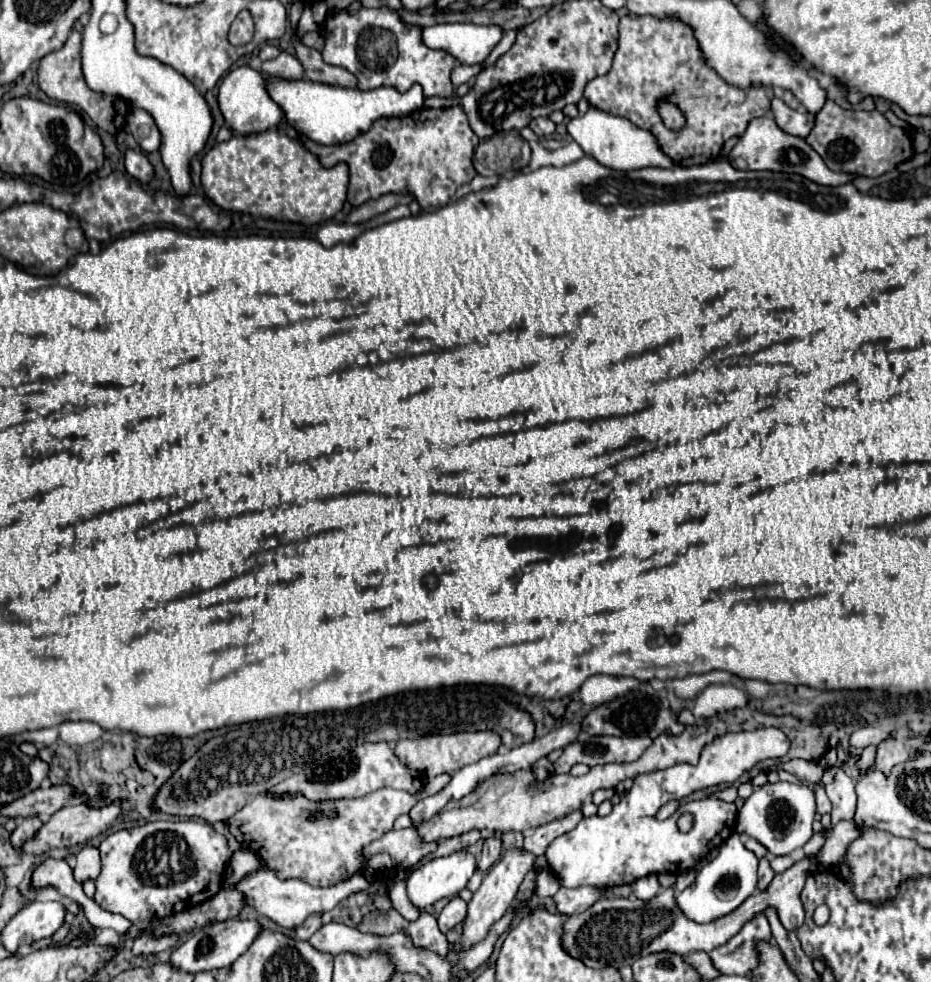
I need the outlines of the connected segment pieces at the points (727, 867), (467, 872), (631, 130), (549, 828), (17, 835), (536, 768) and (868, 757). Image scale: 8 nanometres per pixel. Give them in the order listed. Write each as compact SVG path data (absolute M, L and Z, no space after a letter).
M733 832L719 848L719 856L711 862L707 862L699 872L691 886L687 886L683 892L675 896L677 906L683 910L683 914L693 922L713 922L729 912L733 912L741 902L745 902L755 892L757 882L757 858L753 852L749 852L741 840L739 832Z
M467 850L435 858L409 874L407 896L413 906L429 908L437 900L457 896L467 886L475 868L475 856Z
M589 108L583 116L571 118L567 122L567 130L569 136L583 148L583 152L591 158L595 158L597 162L601 162L607 168L613 170L639 170L645 166L659 166L659 168L673 168L675 164L669 160L669 156L665 156L657 144L657 138L651 132L645 132L643 128L637 128L635 124L631 124L629 120L621 118L621 116L613 116L607 114L603 110L597 108Z
M577 810L577 812L571 812L569 816L557 818L557 820L549 822L549 824L543 824L543 826L535 828L531 834L525 836L523 850L531 852L533 856L541 856L547 850L547 846L551 844L553 838L573 830L581 818L583 818L583 814L581 814L581 810Z
M37 816L25 818L25 820L15 828L15 832L11 834L11 844L13 844L13 848L21 852L23 844L25 844L29 838L33 838L33 836L39 832L39 828L41 828L41 820L39 820Z
M547 757L542 758L542 761L537 761L533 766L533 772L539 782L545 780L545 776L551 776L554 773L554 765Z
M867 746L861 754L859 754L859 762L855 762L857 770L861 774L865 774L871 766L873 766L873 760L875 760L875 746Z

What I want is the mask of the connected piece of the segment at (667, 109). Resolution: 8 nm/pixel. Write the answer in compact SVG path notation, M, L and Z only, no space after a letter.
M667 100L659 102L657 112L659 112L663 124L665 124L669 130L675 130L675 132L677 132L677 130L681 130L681 128L685 126L685 114L683 114L673 102L667 102Z

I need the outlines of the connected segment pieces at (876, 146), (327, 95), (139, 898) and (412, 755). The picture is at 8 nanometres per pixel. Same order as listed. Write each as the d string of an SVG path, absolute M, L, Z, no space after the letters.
M827 100L815 116L815 128L805 140L823 158L827 168L835 172L855 172L869 178L891 172L899 162L913 156L911 138L903 128L891 126L881 112L853 112L837 106L833 100Z
M273 78L267 84L269 96L279 104L285 114L285 120L303 136L317 144L343 144L353 140L353 136L365 132L373 120L381 116L405 116L423 106L421 86L413 86L405 94L399 94L395 88L375 88L375 90L351 90L339 86L317 84L311 80L279 80Z
M182 819L175 821L156 821L147 822L143 826L137 826L137 828L127 828L127 830L119 830L115 834L109 834L107 838L103 838L103 842L99 844L99 850L101 850L101 862L103 862L103 870L101 874L97 876L95 880L95 896L93 900L103 908L103 910L109 910L109 912L115 912L115 914L121 914L125 918L129 918L131 922L153 922L153 920L159 920L159 918L165 918L165 916L171 916L175 912L181 912L181 910L187 910L187 908L193 908L197 906L199 902L215 896L221 886L223 886L223 874L225 874L225 866L229 862L229 856L231 856L231 850L227 848L227 840L225 836L221 836L219 832L213 830L213 826L200 819Z
M483 730L483 732L457 732L449 736L439 734L439 736L415 738L415 740L399 740L395 746L395 754L407 768L419 770L425 776L433 778L437 774L455 774L463 766L473 764L481 760L483 756L495 754L499 746L501 746L501 736L491 730Z

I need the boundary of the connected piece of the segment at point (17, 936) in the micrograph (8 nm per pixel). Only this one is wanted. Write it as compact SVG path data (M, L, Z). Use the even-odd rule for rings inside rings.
M31 902L27 908L19 910L11 920L9 924L5 926L3 930L3 946L9 950L9 952L15 952L19 946L29 946L41 938L51 938L59 928L61 924L65 922L65 906L61 902Z

